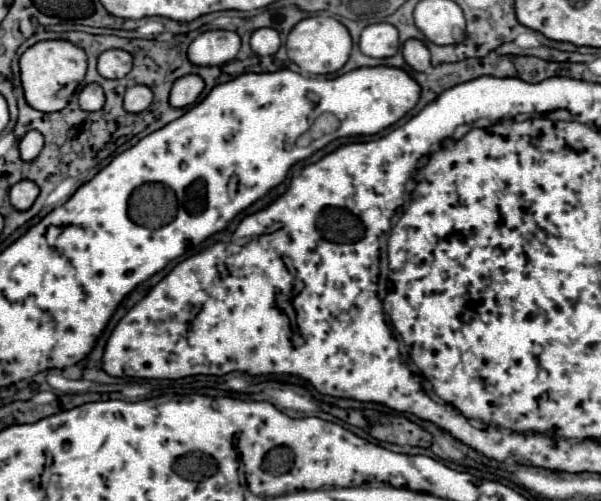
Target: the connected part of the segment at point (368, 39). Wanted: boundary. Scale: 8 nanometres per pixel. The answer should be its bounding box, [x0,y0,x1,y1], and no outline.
[360,22,400,58]

